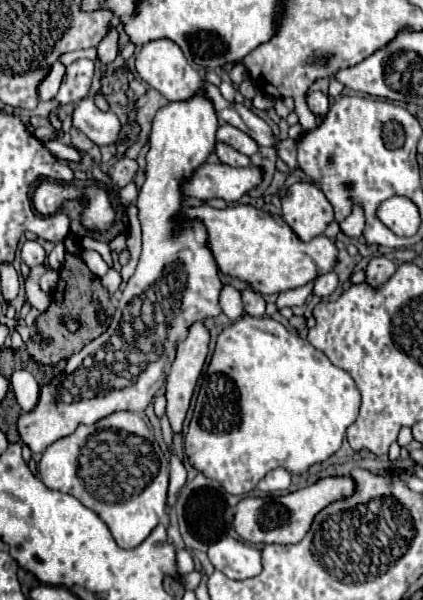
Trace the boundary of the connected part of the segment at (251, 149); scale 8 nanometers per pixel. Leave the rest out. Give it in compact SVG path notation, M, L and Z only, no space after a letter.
M222 124L222 126L218 128L216 138L218 138L220 142L230 144L232 148L236 148L238 152L242 152L242 154L246 154L246 156L252 156L252 154L258 150L258 144L256 144L248 134L244 134L242 130L238 130L238 128L230 126L230 124Z

